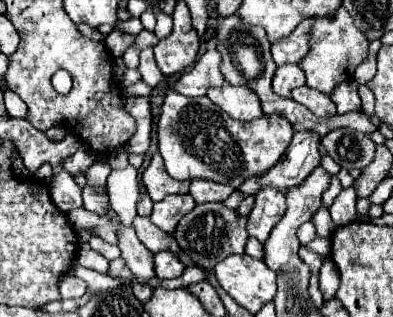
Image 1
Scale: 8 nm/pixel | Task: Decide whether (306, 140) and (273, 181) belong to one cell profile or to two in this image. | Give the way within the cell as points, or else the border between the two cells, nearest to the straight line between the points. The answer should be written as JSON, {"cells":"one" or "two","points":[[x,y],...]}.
{"cells":"one","points":[[285,167]]}

